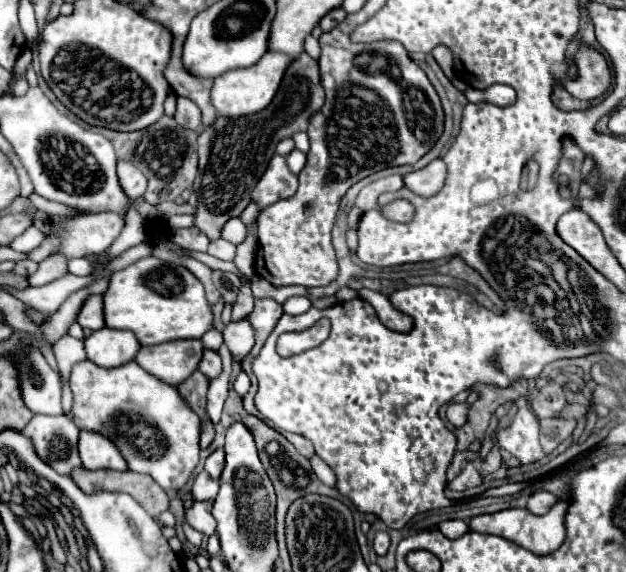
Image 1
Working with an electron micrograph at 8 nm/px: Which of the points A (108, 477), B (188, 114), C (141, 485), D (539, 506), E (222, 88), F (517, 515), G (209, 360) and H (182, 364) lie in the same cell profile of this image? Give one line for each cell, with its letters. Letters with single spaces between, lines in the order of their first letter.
A C
B
D
E
F
G
H

